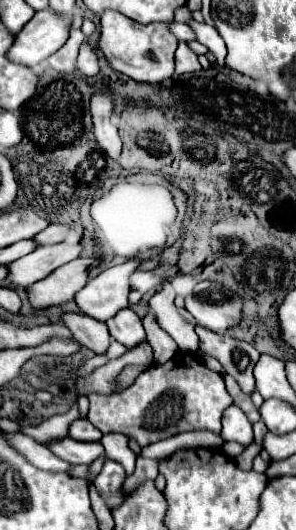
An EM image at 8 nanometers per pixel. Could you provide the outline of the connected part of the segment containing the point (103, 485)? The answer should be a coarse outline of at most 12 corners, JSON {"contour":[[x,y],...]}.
{"contour":[[106,459],[94,479],[110,509],[122,501],[120,485],[126,471]]}

